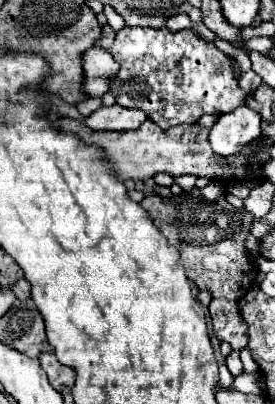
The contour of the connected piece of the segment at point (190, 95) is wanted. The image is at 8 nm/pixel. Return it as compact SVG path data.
M124 25L116 33L116 41L110 49L110 55L120 65L120 71L110 77L110 91L116 97L116 103L126 109L142 109L148 119L158 123L158 127L168 129L180 123L196 123L206 113L230 113L236 107L244 105L246 91L238 87L238 81L232 75L232 61L226 53L218 51L212 43L200 39L190 29L170 31L168 27L128 27Z

